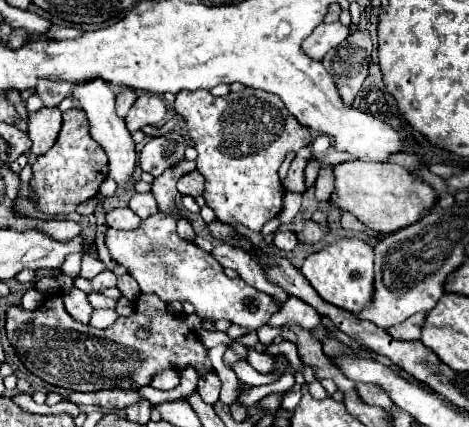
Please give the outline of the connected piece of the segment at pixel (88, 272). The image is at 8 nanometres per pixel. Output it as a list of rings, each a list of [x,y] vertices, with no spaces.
[[[86,242],[86,252],[82,254],[80,276],[94,278],[98,272],[104,272],[106,264],[92,254],[92,242]]]

